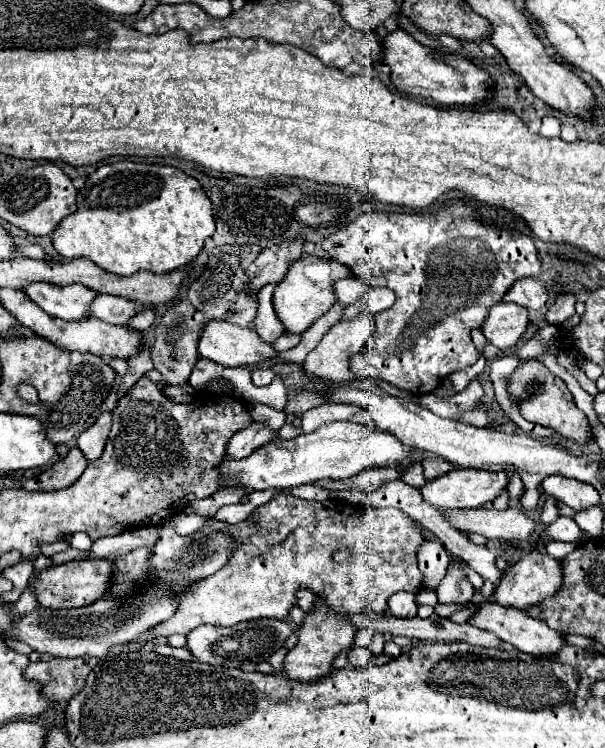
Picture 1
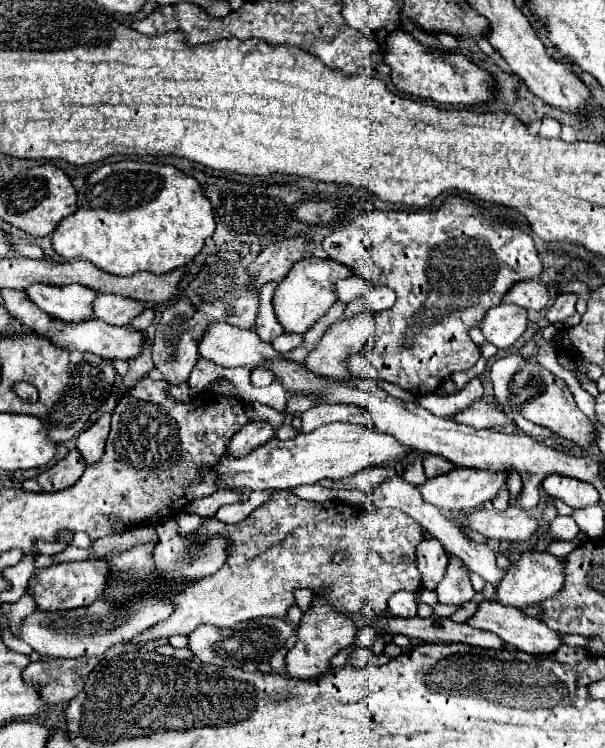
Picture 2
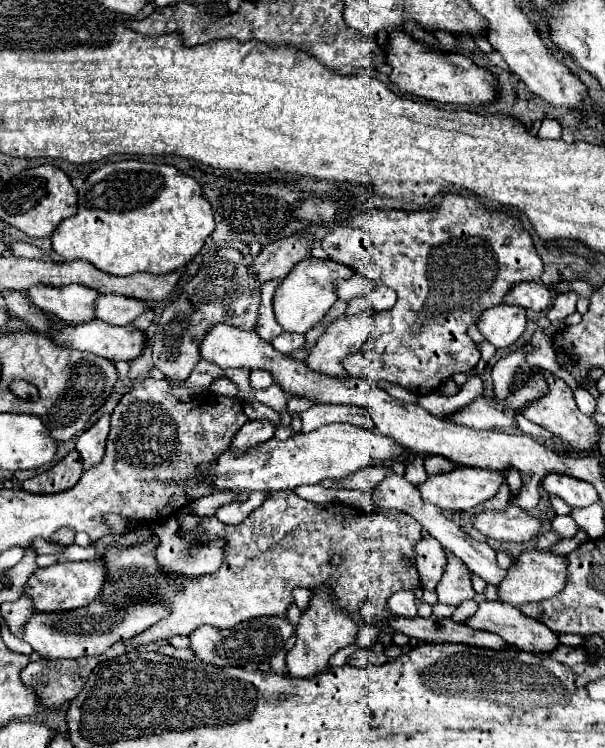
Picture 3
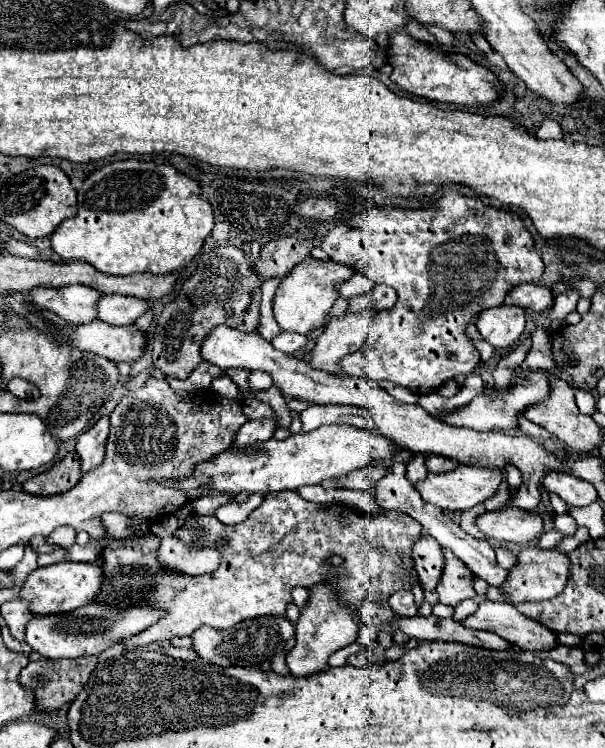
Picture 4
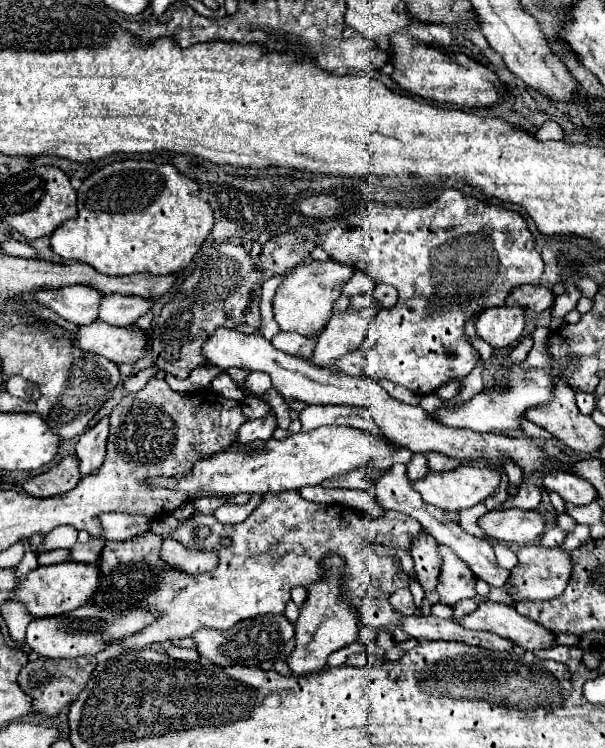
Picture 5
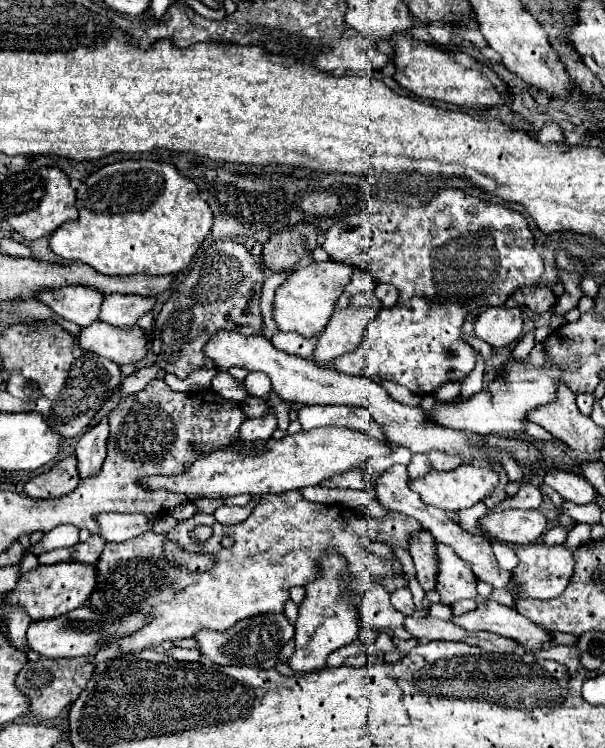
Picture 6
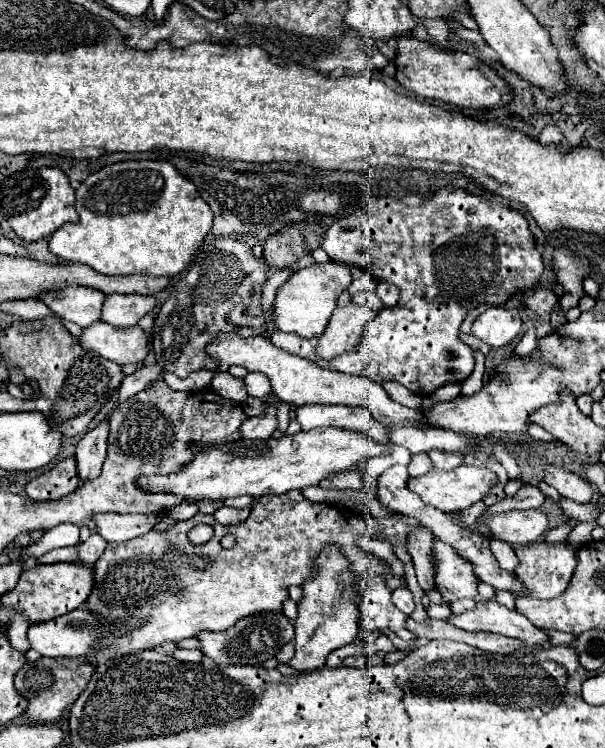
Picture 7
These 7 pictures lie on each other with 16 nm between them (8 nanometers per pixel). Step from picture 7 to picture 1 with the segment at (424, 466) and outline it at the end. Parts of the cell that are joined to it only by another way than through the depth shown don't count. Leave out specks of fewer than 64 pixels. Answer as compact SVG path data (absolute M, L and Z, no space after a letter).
M420 460L418 462L414 462L414 464L410 464L406 470L404 470L404 474L402 474L402 480L406 480L406 484L410 484L410 486L416 486L416 488L420 488L420 486L424 486L424 474L422 474L424 470L422 470L422 464L420 464Z

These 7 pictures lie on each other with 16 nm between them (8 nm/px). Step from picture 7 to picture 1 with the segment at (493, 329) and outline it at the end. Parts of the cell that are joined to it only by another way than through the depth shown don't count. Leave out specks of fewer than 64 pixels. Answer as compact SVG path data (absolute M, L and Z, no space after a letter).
M496 304L490 308L484 324L480 326L486 340L500 350L516 346L528 326L528 310L518 304Z

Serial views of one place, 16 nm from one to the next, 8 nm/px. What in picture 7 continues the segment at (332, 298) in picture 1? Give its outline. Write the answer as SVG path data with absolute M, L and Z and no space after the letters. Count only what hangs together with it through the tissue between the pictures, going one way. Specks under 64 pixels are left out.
M326 262L326 264L312 264L308 268L300 268L276 292L274 322L276 322L278 330L292 332L302 338L320 338L336 308L338 296L350 284L352 284L352 274L346 266Z

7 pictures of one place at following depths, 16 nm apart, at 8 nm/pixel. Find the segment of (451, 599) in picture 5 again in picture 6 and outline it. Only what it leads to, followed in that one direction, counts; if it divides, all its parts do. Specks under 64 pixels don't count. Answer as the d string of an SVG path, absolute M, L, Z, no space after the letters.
M436 542L438 556L438 574L436 574L436 590L442 596L442 604L454 604L462 598L476 598L478 578L472 572L472 566L464 562L452 548Z

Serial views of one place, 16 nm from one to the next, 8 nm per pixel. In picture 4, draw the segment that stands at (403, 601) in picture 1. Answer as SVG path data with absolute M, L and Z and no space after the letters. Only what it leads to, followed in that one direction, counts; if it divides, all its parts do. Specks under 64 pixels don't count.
M398 590L394 592L388 602L392 604L392 610L394 612L400 612L400 616L416 616L418 608L414 604L414 596L410 590Z

